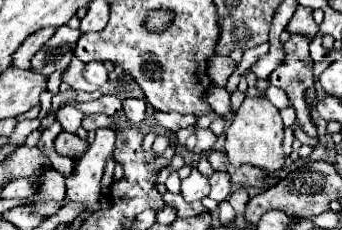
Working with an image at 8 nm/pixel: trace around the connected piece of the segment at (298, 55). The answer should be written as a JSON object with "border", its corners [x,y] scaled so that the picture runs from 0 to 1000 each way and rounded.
{"border":[[[851,161],[833,204],[833,257],[827,274],[787,326],[787,361],[804,378],[822,378],[851,457],[863,465],[868,517],[880,526],[880,552],[898,587],[927,596],[927,552],[904,526],[904,483],[892,457],[892,387],[915,370],[915,317],[909,317],[909,257],[904,257],[904,178],[898,161]]]}

